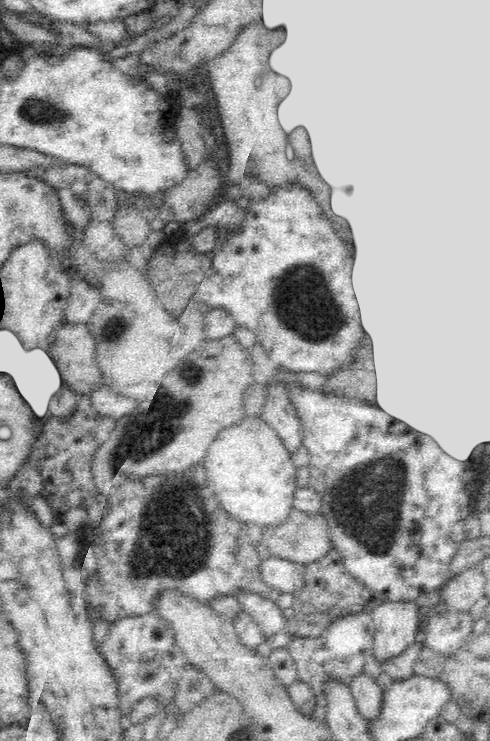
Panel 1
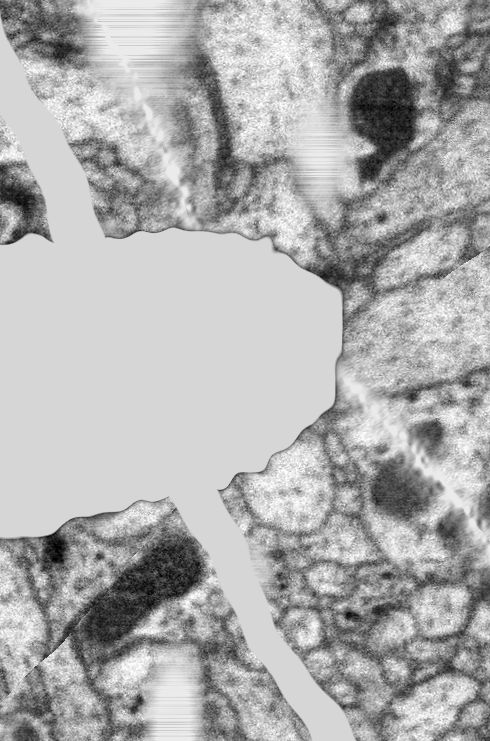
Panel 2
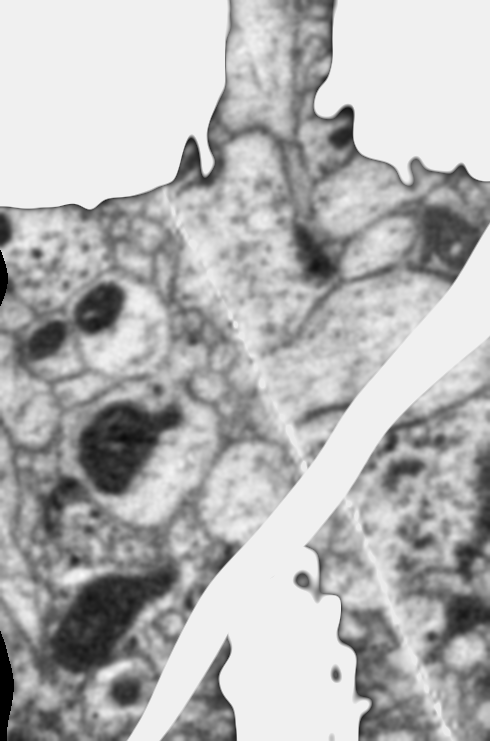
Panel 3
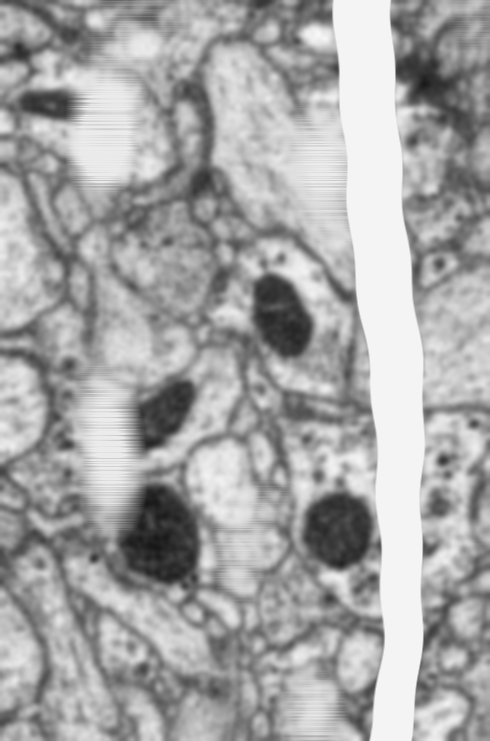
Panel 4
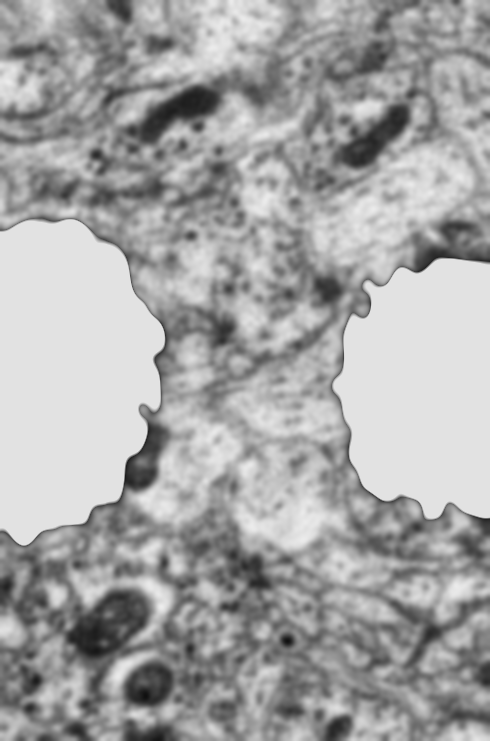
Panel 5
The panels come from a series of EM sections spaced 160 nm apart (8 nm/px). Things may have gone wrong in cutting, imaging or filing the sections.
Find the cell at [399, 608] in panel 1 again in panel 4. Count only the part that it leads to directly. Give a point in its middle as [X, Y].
[363, 651]

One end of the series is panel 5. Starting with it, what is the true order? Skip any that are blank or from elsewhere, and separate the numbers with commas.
5, 3, 2, 1, 4

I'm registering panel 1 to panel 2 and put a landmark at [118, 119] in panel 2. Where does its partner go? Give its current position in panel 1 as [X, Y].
[105, 123]

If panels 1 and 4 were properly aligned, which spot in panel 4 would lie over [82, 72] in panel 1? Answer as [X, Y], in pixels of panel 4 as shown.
[68, 58]

